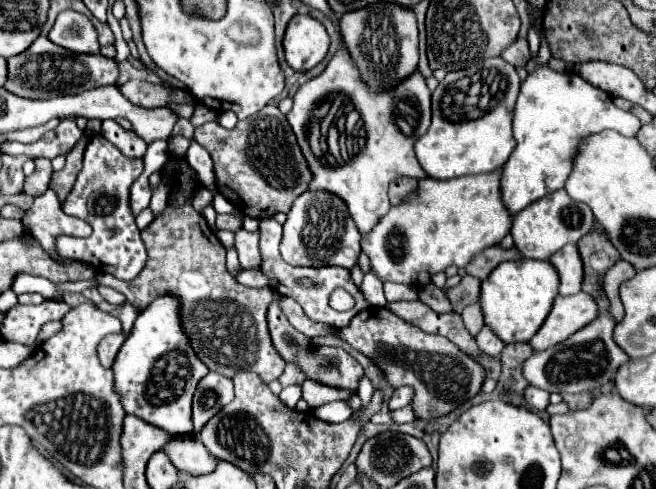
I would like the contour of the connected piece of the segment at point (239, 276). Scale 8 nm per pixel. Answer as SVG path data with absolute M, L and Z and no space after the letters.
M256 267L256 269L242 269L236 273L234 277L240 285L246 285L246 287L256 287L256 289L262 289L262 287L268 287L268 277Z

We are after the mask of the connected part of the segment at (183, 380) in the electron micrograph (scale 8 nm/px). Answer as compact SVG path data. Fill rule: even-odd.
M164 293L140 311L112 369L126 413L162 427L172 435L192 435L192 393L200 379L208 375L208 367L196 357L180 325L178 301L176 295Z

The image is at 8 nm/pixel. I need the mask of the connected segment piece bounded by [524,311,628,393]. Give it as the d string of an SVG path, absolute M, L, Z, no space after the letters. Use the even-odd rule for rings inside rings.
M602 311L590 325L574 333L560 345L550 347L548 351L534 353L524 363L524 377L530 385L540 387L548 393L580 393L602 387L612 381L616 369L628 361L628 355L612 339L614 323L608 311Z

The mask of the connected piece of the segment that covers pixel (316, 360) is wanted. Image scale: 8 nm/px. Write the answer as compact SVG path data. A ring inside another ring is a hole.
M274 293L274 301L270 303L268 309L268 327L270 327L270 335L272 335L272 343L276 347L276 351L286 359L286 361L294 361L300 365L300 369L308 375L308 379L332 385L332 387L342 387L342 389L358 389L358 381L364 373L364 369L360 367L360 363L348 355L344 349L340 347L312 347L310 339L306 335L302 335L300 331L296 331L290 321L286 319L286 315L280 309L280 293Z

